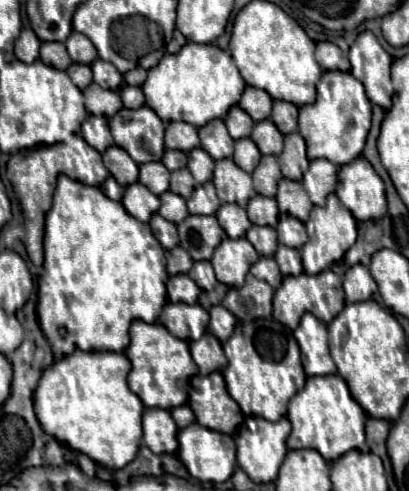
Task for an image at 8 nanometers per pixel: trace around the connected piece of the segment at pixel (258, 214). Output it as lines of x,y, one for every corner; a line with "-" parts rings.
255,195
247,205
247,215
249,215
249,221
253,225
271,225
271,227
275,227
279,211
277,211
277,205
275,205
273,197

